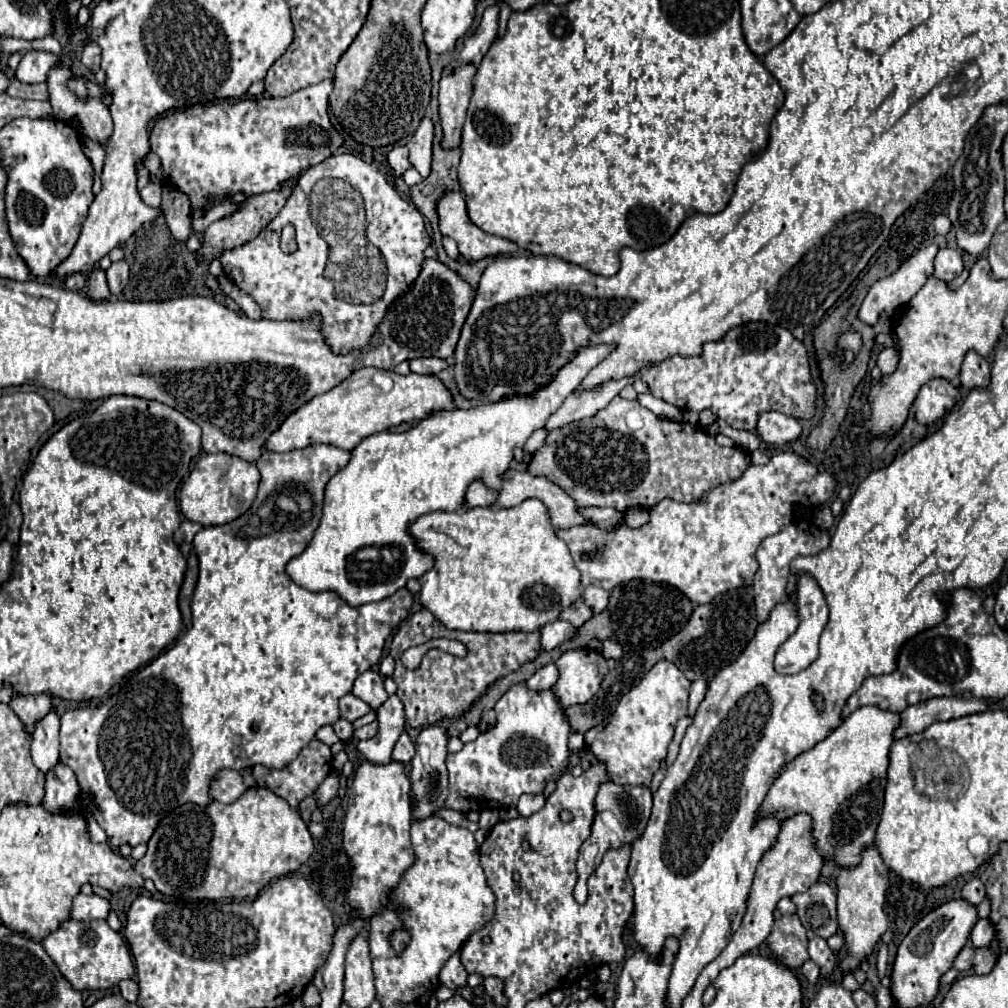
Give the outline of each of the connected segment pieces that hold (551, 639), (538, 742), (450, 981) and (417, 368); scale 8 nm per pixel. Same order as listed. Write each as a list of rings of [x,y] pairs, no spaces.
[[[563,619],[551,621],[549,625],[541,627],[541,647],[543,649],[555,649],[557,645],[563,645],[565,641],[573,639],[577,633],[577,629]]]
[[[519,683],[513,685],[505,695],[501,695],[493,709],[497,713],[495,727],[479,733],[479,737],[473,743],[465,743],[465,747],[459,753],[447,755],[449,797],[445,801],[445,807],[459,811],[463,815],[467,815],[469,811],[485,811],[489,807],[515,807],[523,793],[543,793],[545,785],[549,781],[557,781],[569,765],[571,725],[553,689],[537,693],[529,689],[525,683]]]
[[[453,955],[445,963],[445,967],[439,973],[439,981],[441,981],[441,985],[445,985],[449,989],[459,989],[459,987],[465,987],[467,985],[467,971],[461,965],[459,955]]]
[[[413,359],[411,361],[411,371],[419,373],[419,375],[435,375],[439,371],[443,371],[447,367],[445,359]]]

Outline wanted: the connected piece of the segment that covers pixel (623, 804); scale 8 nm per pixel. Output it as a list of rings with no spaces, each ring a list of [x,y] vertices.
[[[603,783],[599,787],[599,793],[597,793],[597,815],[595,815],[595,821],[593,821],[593,833],[591,837],[583,843],[581,847],[581,853],[579,853],[579,859],[577,859],[577,873],[579,873],[579,881],[575,885],[575,899],[579,903],[585,903],[587,899],[587,877],[591,875],[591,871],[601,863],[601,855],[611,849],[611,847],[619,847],[619,845],[625,845],[625,843],[631,843],[635,841],[647,821],[649,821],[649,815],[651,815],[651,789],[647,785],[617,785],[617,783]]]

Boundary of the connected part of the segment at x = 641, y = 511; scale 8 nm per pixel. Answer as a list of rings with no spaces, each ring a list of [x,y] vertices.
[[[631,507],[625,512],[624,520],[629,527],[635,529],[649,521],[649,513],[645,507]]]

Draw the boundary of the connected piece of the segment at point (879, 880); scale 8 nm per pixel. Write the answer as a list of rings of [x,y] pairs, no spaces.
[[[867,845],[861,851],[861,863],[855,867],[839,867],[837,871],[837,903],[839,903],[839,927],[845,933],[849,953],[843,961],[837,961],[825,939],[815,937],[809,941],[809,957],[821,967],[821,973],[835,979],[841,971],[855,969],[877,945],[881,935],[887,931],[887,917],[883,911],[885,891],[889,887],[889,869],[885,867],[877,845]]]

